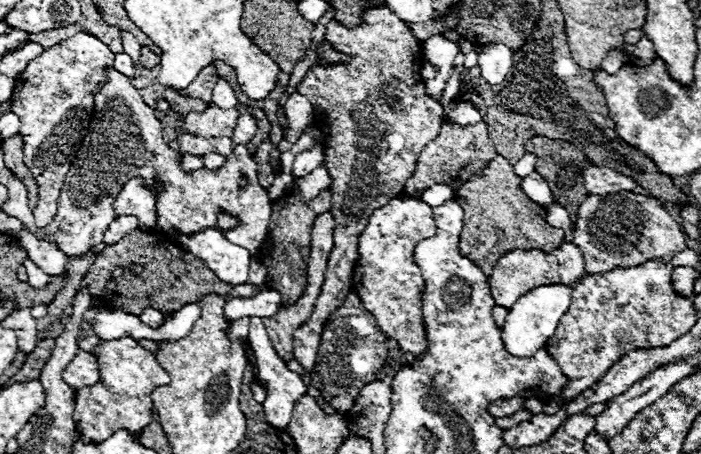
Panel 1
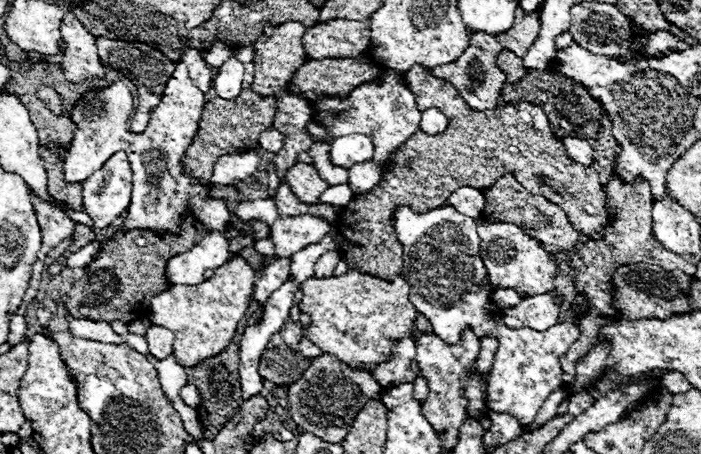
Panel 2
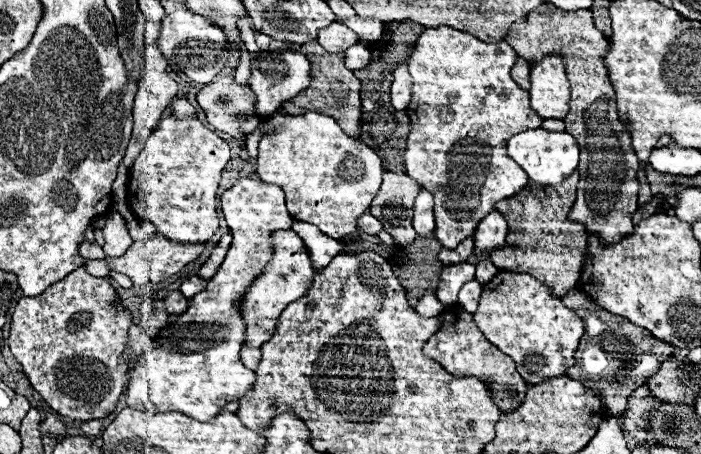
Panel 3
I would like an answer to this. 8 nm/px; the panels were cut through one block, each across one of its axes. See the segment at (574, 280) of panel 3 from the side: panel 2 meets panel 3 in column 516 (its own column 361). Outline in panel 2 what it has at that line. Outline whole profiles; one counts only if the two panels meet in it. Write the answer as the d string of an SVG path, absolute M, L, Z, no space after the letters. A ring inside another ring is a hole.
M414 64L414 68L410 68L406 72L406 82L418 100L418 108L434 106L434 108L446 112L446 116L450 116L450 126L446 128L446 132L435 135L418 130L406 144L402 144L394 150L392 160L386 164L386 168L382 172L380 184L366 194L352 196L352 200L346 206L342 206L340 218L336 218L336 230L342 236L340 256L346 260L350 270L358 270L358 272L372 274L378 278L398 276L402 272L402 244L396 236L396 230L390 226L394 208L398 208L398 204L406 204L414 212L422 214L422 212L428 212L432 208L446 204L448 196L454 190L458 190L460 186L472 186L472 188L494 186L500 180L500 176L506 172L510 172L528 192L538 192L540 196L546 196L546 200L552 200L554 204L558 204L566 212L566 216L574 224L574 228L578 228L580 234L586 234L594 240L604 238L602 228L612 218L606 208L606 192L598 180L598 172L590 166L574 162L568 156L564 144L550 132L550 124L548 124L548 118L542 112L542 108L538 108L530 102L518 102L518 104L504 104L504 106L498 106L498 108L486 110L486 112L472 112L470 106L458 96L454 86L444 84L444 80L434 80L434 76L430 76L430 70L422 68L418 64ZM346 244L354 246L352 256L346 256Z

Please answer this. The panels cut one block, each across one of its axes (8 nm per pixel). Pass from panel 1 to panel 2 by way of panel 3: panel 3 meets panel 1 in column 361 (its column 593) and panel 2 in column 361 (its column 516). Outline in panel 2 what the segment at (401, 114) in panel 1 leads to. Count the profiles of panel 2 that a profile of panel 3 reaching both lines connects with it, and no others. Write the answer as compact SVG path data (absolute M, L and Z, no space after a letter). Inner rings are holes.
M370 18L366 20L328 20L304 32L306 60L358 58L370 46Z

